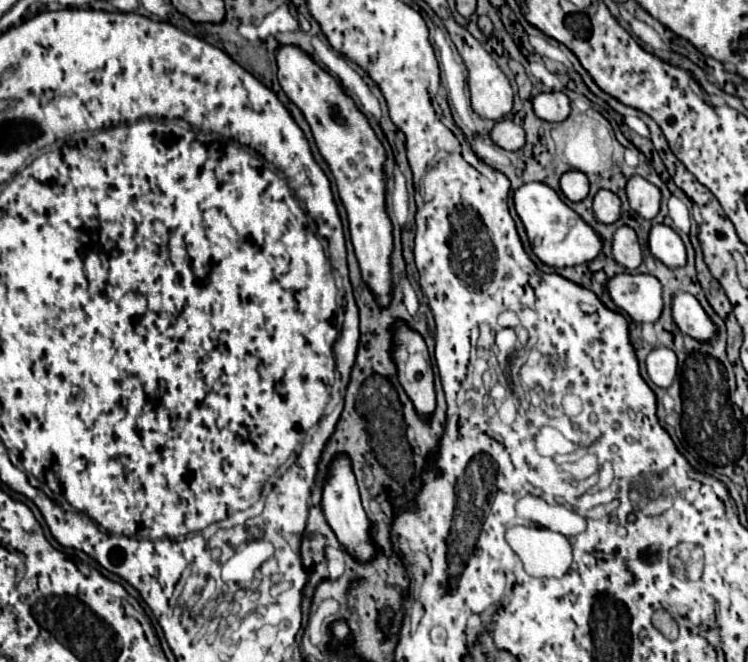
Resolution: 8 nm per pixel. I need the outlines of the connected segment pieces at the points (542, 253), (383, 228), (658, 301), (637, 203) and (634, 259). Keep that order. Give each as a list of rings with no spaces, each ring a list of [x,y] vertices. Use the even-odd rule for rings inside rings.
[[[524,183],[514,193],[514,207],[518,217],[526,227],[530,245],[540,261],[550,267],[572,267],[592,261],[602,251],[600,235],[576,213],[572,211],[558,193],[546,183]]]
[[[294,45],[280,47],[278,59],[278,77],[284,93],[290,101],[304,113],[316,145],[330,165],[330,171],[336,179],[340,199],[348,211],[348,223],[352,233],[354,251],[360,263],[360,271],[380,307],[390,303],[392,293],[392,223],[386,215],[386,177],[384,177],[384,147],[376,139],[366,117],[356,109],[354,101],[346,95],[340,81],[330,73],[320,69],[312,57]]]
[[[648,273],[616,275],[606,285],[614,303],[636,323],[654,323],[662,315],[662,285]]]
[[[634,175],[628,185],[626,185],[626,195],[628,201],[632,205],[632,209],[644,217],[644,219],[654,219],[660,211],[660,201],[662,201],[662,193],[656,185],[652,185],[650,181],[646,181],[640,175]]]
[[[628,225],[618,227],[618,231],[614,233],[612,255],[620,265],[624,265],[628,269],[636,269],[642,263],[642,251],[640,251],[638,237],[632,227],[628,227]]]

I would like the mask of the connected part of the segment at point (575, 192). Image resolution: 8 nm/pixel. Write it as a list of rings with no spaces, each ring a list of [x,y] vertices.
[[[566,171],[560,177],[560,189],[570,201],[582,201],[588,195],[588,177],[580,171]]]

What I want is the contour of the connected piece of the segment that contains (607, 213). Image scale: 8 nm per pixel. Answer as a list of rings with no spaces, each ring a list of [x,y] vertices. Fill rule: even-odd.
[[[600,189],[594,195],[594,215],[600,223],[614,223],[620,217],[620,199],[608,189]]]

